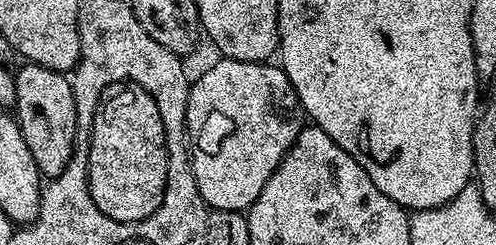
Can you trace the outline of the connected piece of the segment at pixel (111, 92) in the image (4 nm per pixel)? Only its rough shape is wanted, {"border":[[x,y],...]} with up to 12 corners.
{"border":[[139,84],[108,86],[87,177],[117,222],[154,214],[167,183],[163,120]]}

